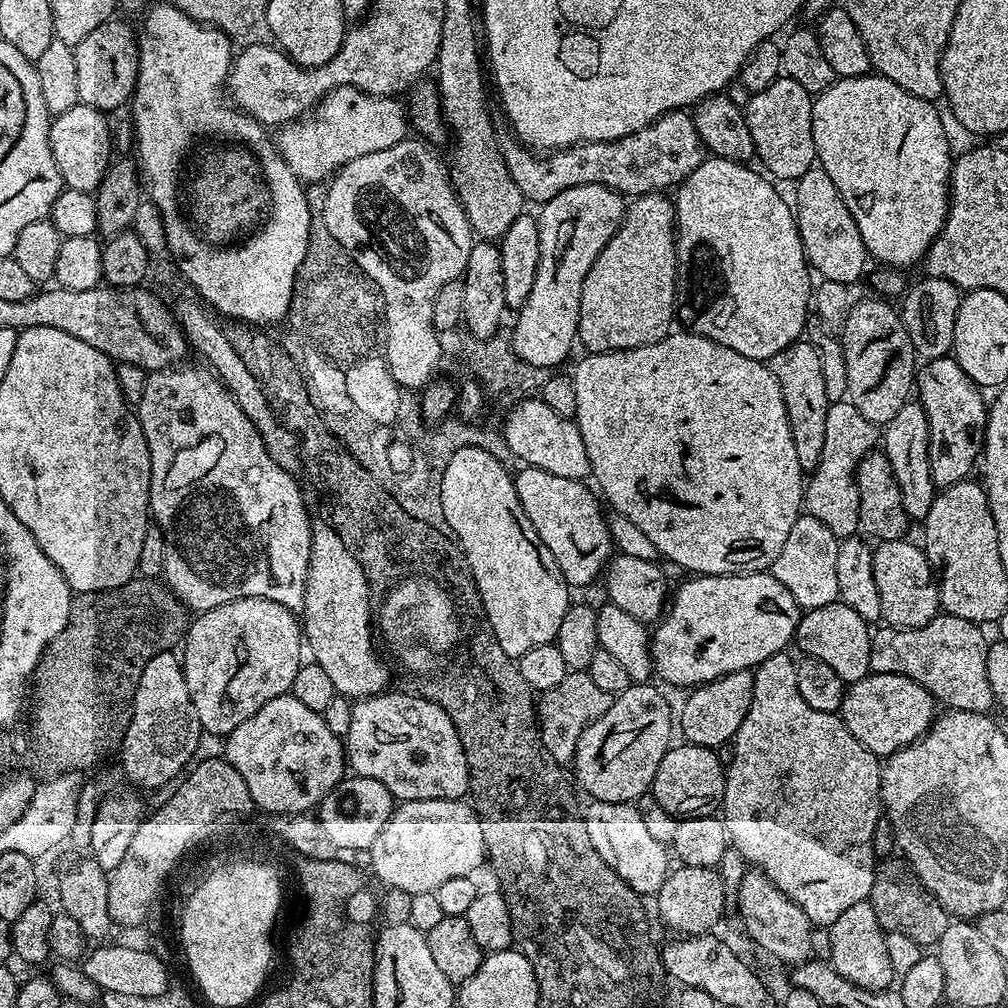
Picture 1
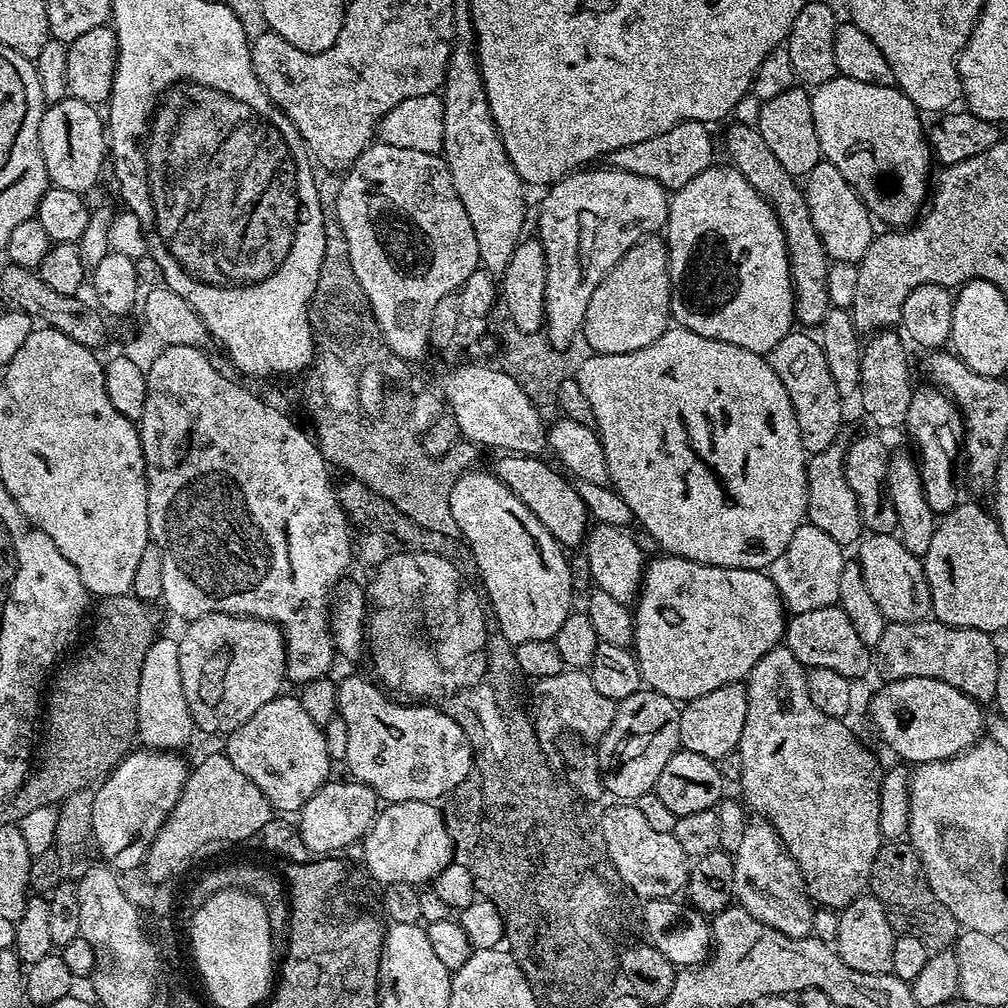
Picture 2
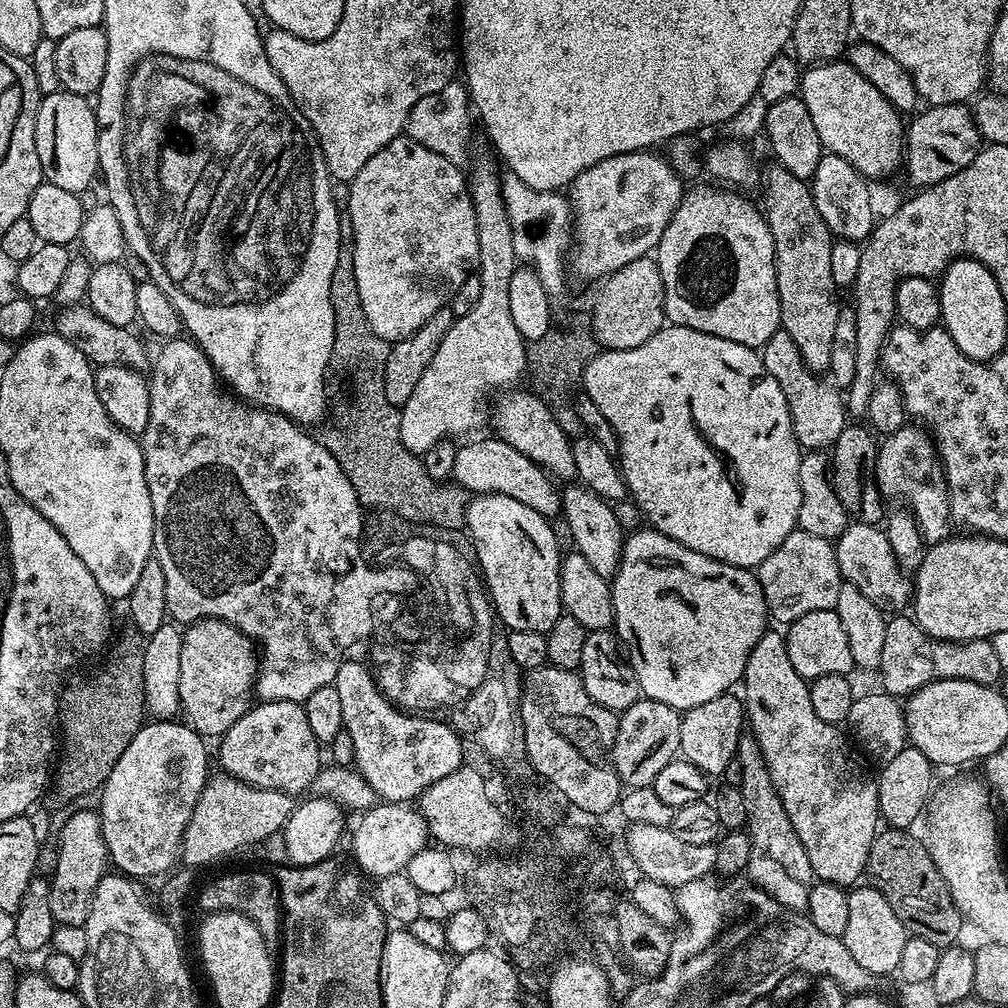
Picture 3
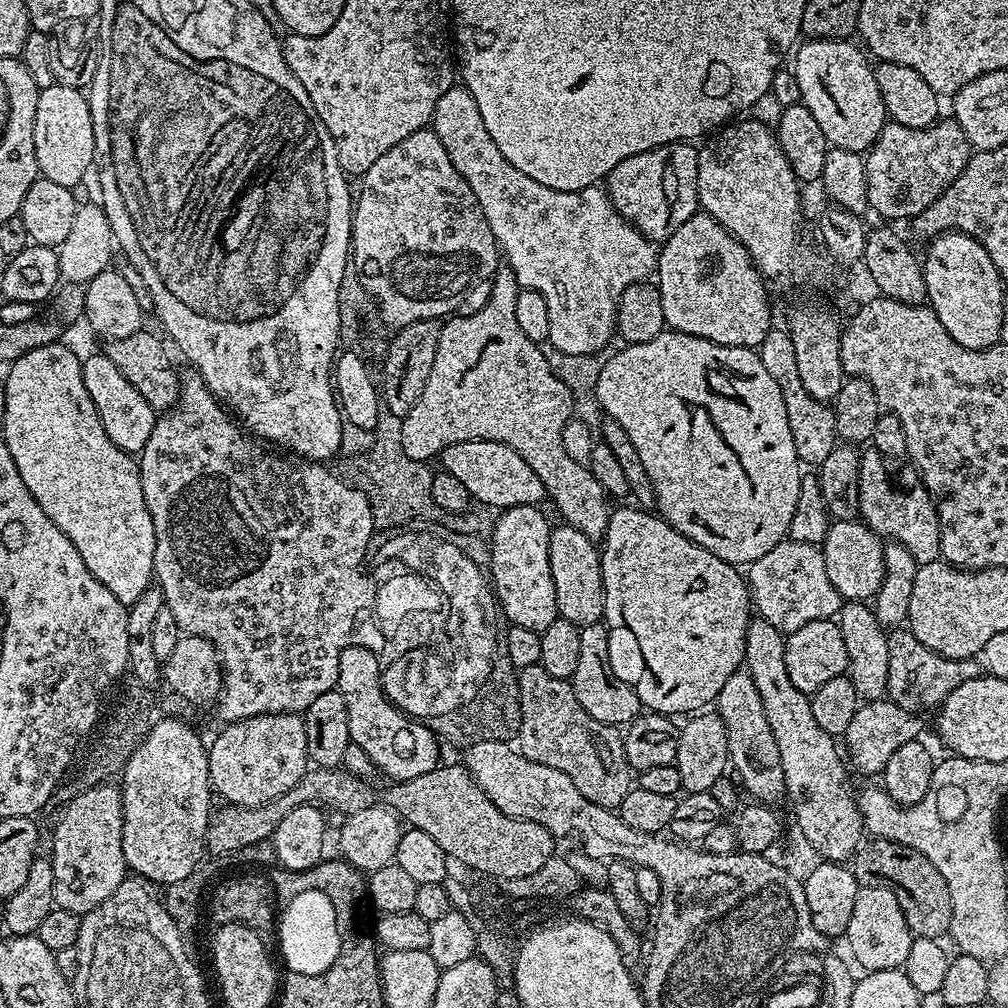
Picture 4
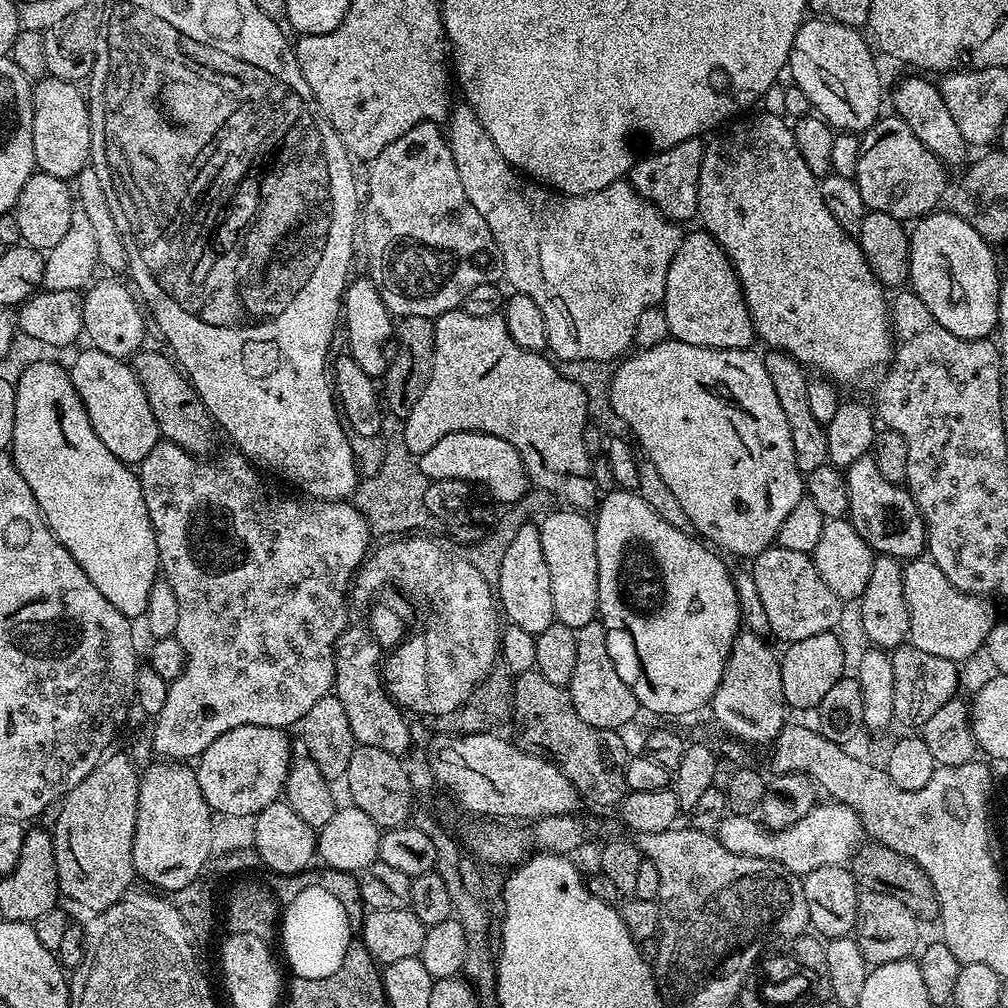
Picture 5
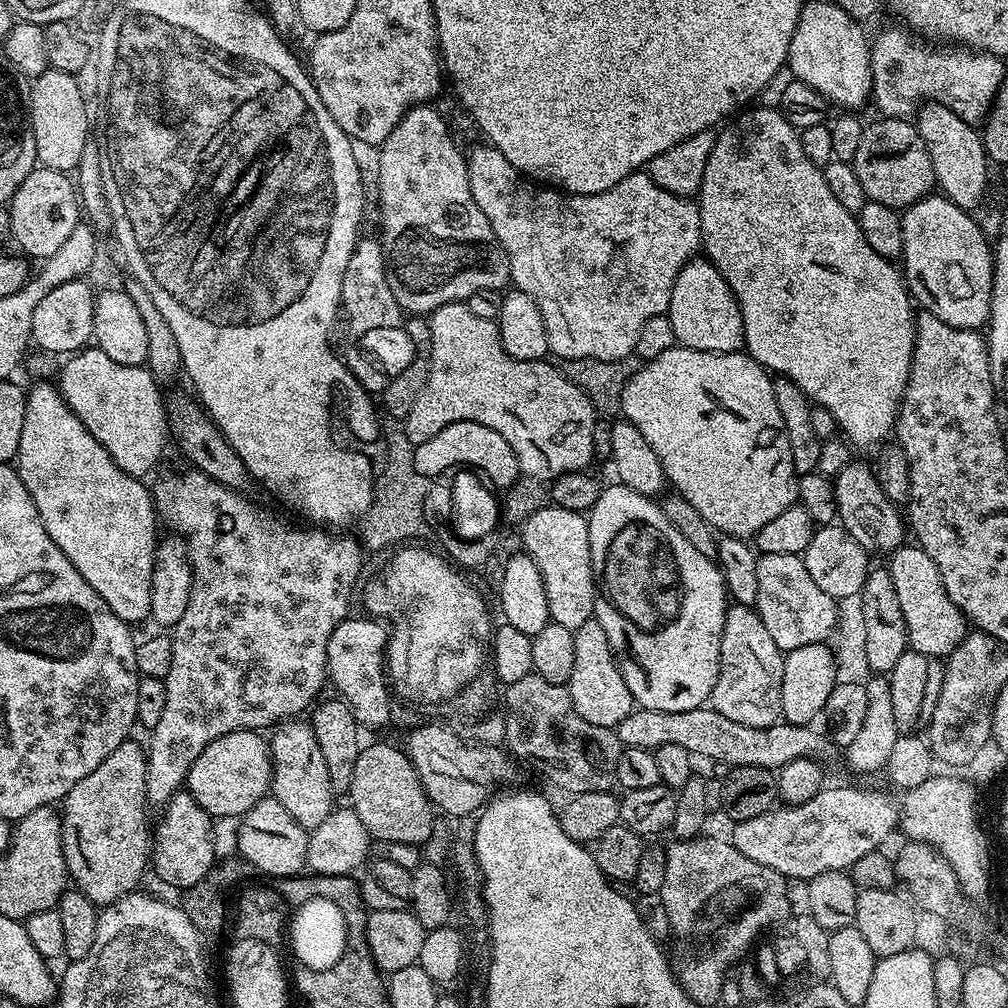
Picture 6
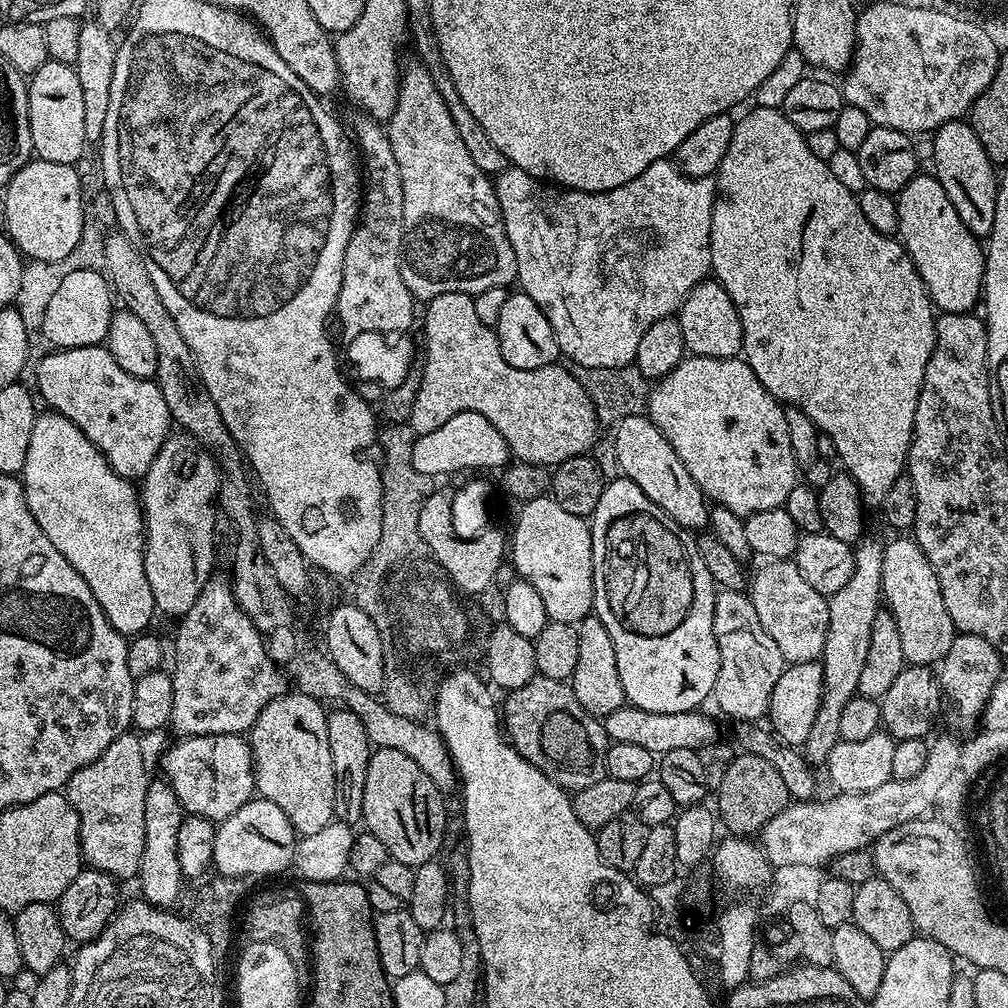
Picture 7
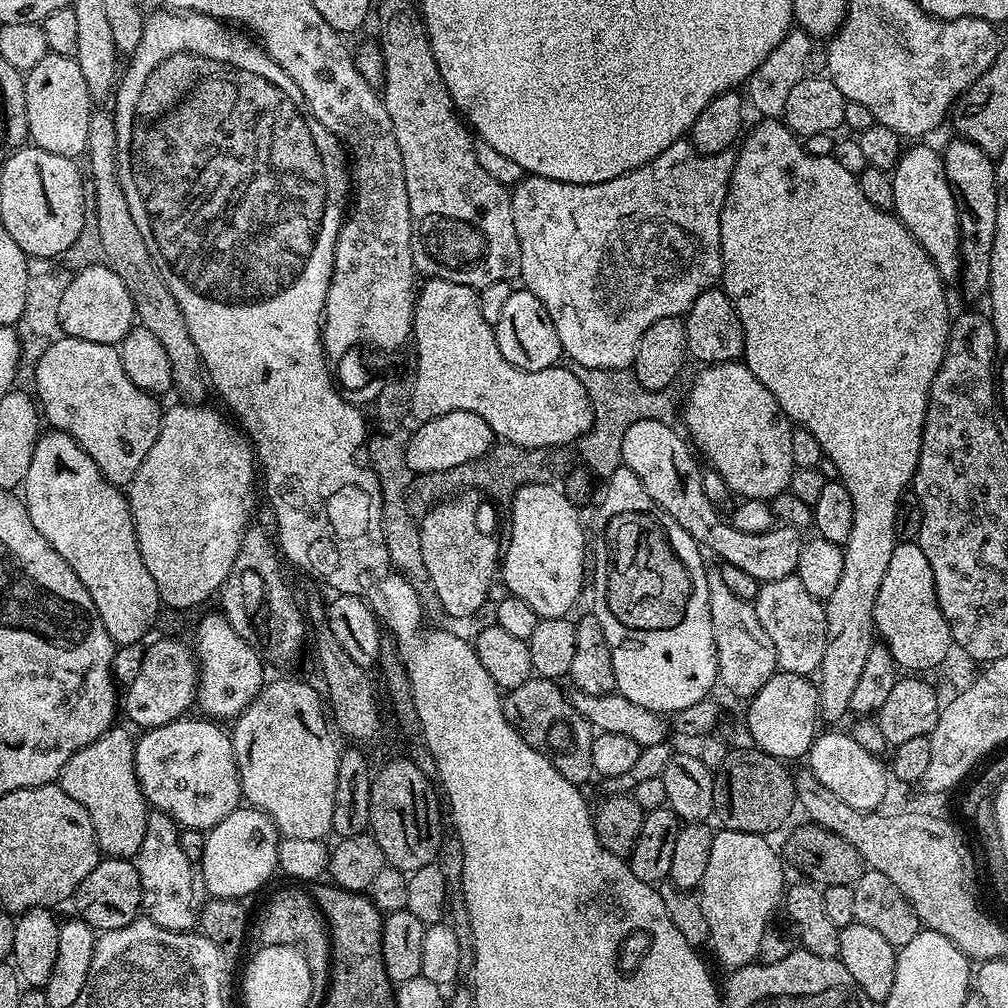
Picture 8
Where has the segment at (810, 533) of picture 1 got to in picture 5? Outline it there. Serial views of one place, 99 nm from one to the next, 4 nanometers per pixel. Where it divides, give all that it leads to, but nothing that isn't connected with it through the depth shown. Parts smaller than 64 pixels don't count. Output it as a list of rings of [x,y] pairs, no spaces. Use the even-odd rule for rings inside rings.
[[[767,548],[750,564],[754,574],[754,583],[758,586],[758,595],[762,597],[762,606],[766,606],[768,631],[774,637],[784,640],[785,645],[802,642],[813,634],[831,632],[837,626],[845,605],[822,582],[822,574],[814,566],[811,555],[798,550],[785,548]]]

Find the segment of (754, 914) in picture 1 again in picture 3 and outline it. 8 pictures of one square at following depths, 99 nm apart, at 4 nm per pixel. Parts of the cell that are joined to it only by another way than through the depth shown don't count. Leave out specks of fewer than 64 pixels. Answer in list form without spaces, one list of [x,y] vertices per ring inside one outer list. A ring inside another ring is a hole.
[[[751,734],[741,735],[740,741],[737,742],[735,763],[738,768],[740,764],[738,787],[746,804],[746,831],[750,838],[750,856],[746,869],[747,879],[757,884],[763,892],[769,892],[779,904],[783,904],[791,912],[807,913],[810,890],[814,883],[810,858],[806,858],[806,850],[786,814],[786,806],[782,806],[782,798],[778,798],[778,790],[774,790],[774,784],[770,782],[770,772],[766,770],[766,762],[762,758],[758,742]]]

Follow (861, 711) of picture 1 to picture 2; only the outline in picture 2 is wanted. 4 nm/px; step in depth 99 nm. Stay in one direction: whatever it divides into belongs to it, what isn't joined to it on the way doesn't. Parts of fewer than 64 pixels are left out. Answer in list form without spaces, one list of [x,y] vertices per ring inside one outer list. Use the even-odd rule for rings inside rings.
[[[902,678],[890,680],[872,696],[868,704],[868,712],[872,715],[872,724],[876,732],[888,743],[888,748],[896,756],[901,756],[909,765],[929,764],[935,760],[945,760],[965,752],[969,746],[985,735],[985,709],[974,698],[962,694],[960,688],[950,686],[946,682],[938,682],[938,678]]]

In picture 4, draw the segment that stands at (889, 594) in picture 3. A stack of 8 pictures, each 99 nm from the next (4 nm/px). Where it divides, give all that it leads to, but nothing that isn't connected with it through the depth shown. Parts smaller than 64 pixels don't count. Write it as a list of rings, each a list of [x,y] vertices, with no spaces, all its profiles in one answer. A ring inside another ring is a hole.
[[[859,519],[832,520],[822,545],[826,574],[834,590],[848,602],[868,602],[878,594],[884,577],[885,541]]]

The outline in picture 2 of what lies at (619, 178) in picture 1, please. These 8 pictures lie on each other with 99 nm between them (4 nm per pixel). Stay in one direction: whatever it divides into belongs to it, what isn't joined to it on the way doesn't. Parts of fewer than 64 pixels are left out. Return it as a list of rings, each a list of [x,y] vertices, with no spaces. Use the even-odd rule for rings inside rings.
[[[684,120],[676,124],[666,134],[658,134],[658,138],[646,138],[646,142],[634,142],[634,146],[622,146],[622,150],[614,150],[606,157],[607,163],[618,170],[626,170],[630,174],[642,174],[642,178],[654,178],[664,188],[675,190],[686,186],[690,178],[698,178],[702,170],[713,167],[712,136],[709,125],[697,120]]]

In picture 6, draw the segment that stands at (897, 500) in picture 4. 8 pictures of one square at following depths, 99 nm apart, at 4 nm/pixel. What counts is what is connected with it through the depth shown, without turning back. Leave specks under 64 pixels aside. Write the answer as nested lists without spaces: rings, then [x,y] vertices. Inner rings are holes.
[[[853,462],[846,466],[846,470],[834,477],[836,486],[836,515],[839,523],[854,538],[854,542],[858,542],[862,547],[880,552],[891,554],[905,543],[904,528],[906,532],[906,520],[902,515],[901,509],[894,502],[890,502],[890,498],[886,498],[886,494],[882,494],[882,486],[878,486],[876,481],[876,473],[871,467],[868,468],[859,462]]]

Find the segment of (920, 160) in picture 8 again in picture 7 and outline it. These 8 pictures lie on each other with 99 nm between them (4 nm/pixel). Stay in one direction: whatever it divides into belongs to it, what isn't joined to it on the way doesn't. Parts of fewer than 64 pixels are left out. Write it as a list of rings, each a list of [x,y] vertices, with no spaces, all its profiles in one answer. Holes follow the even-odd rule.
[[[932,174],[914,175],[896,196],[896,209],[898,210],[898,239],[910,254],[933,305],[941,313],[972,312],[975,304],[977,307],[982,300],[986,252],[978,237],[970,234],[970,230],[966,230],[965,224],[962,223],[962,218],[958,218],[958,210],[954,210],[954,202],[946,198],[946,190],[942,190],[942,182],[938,182]]]

